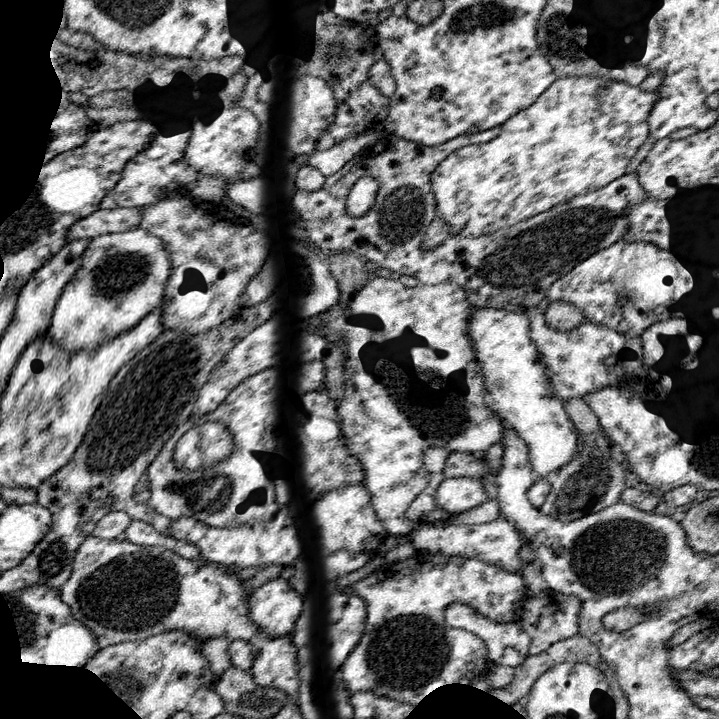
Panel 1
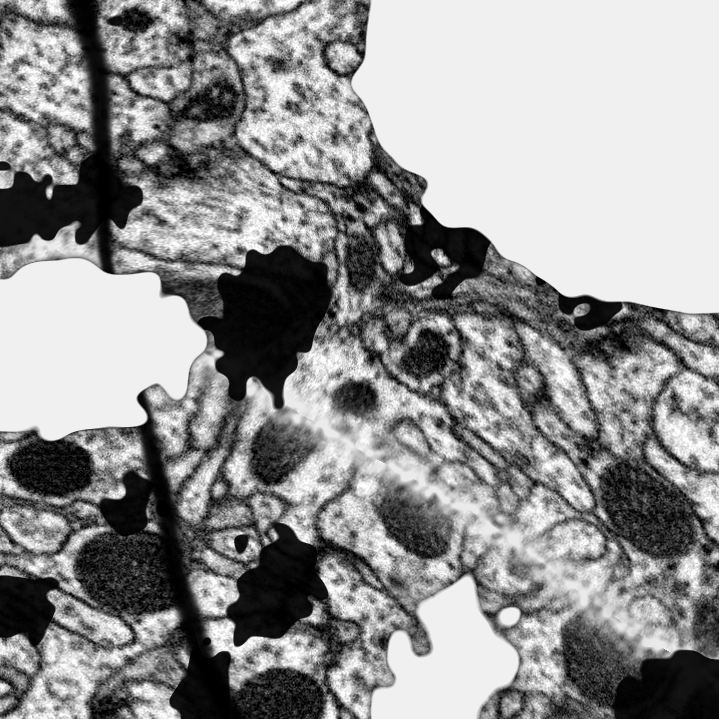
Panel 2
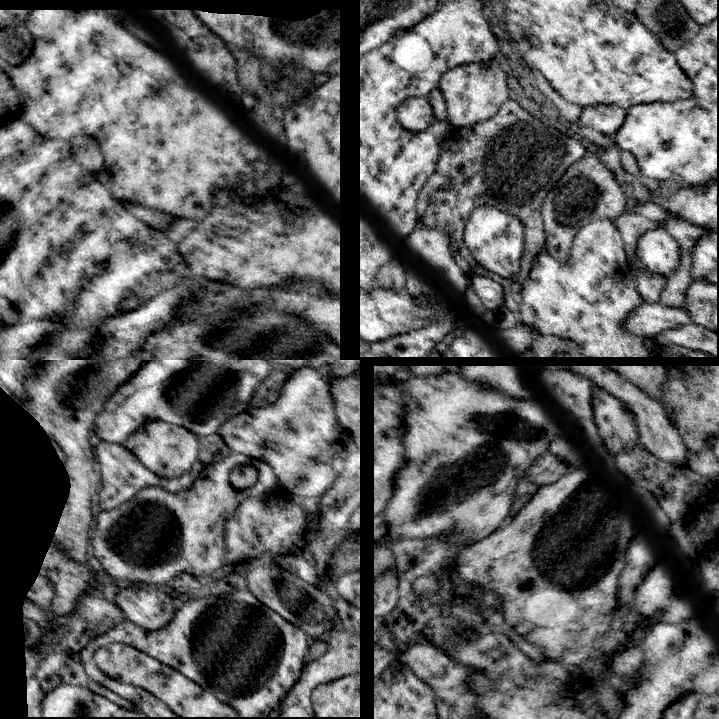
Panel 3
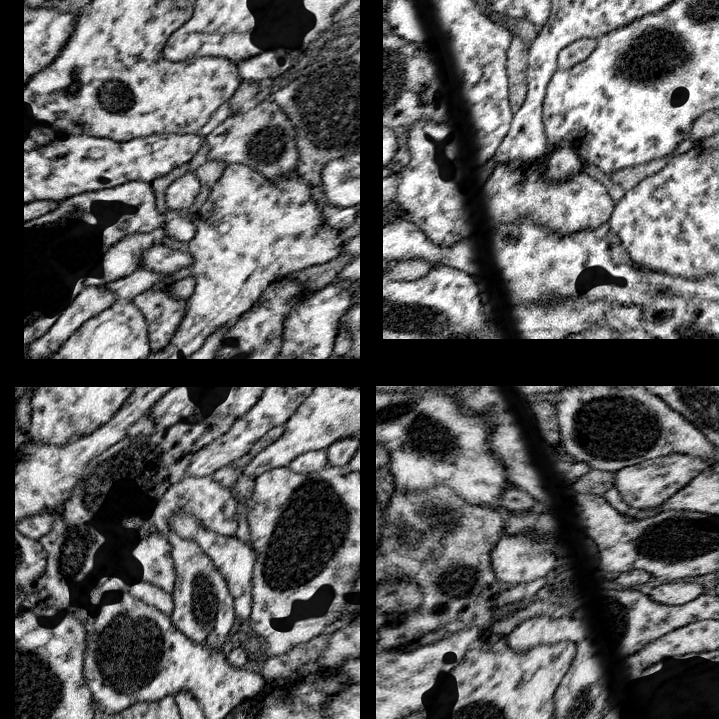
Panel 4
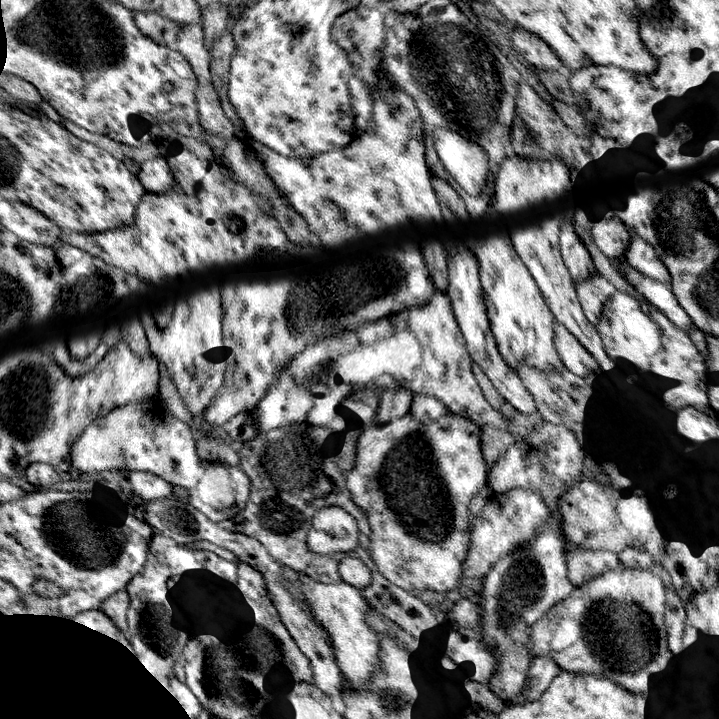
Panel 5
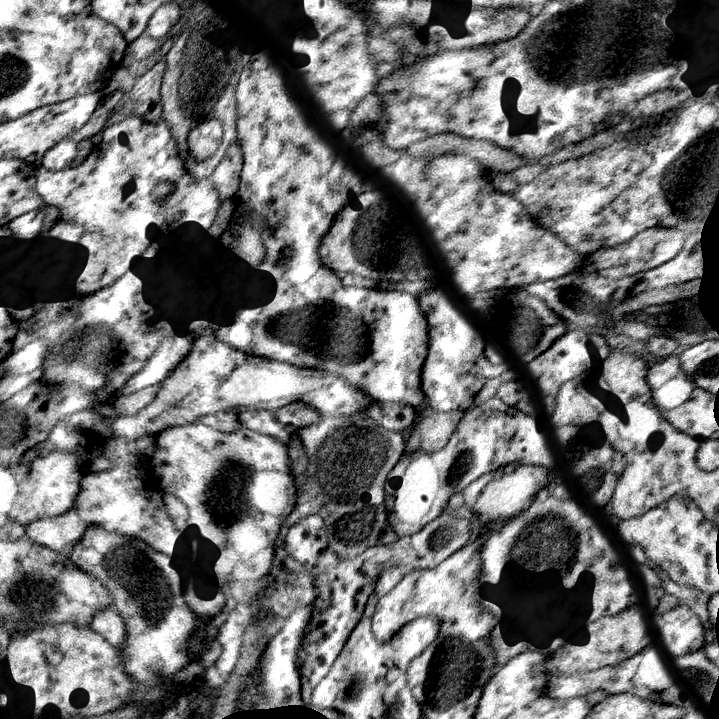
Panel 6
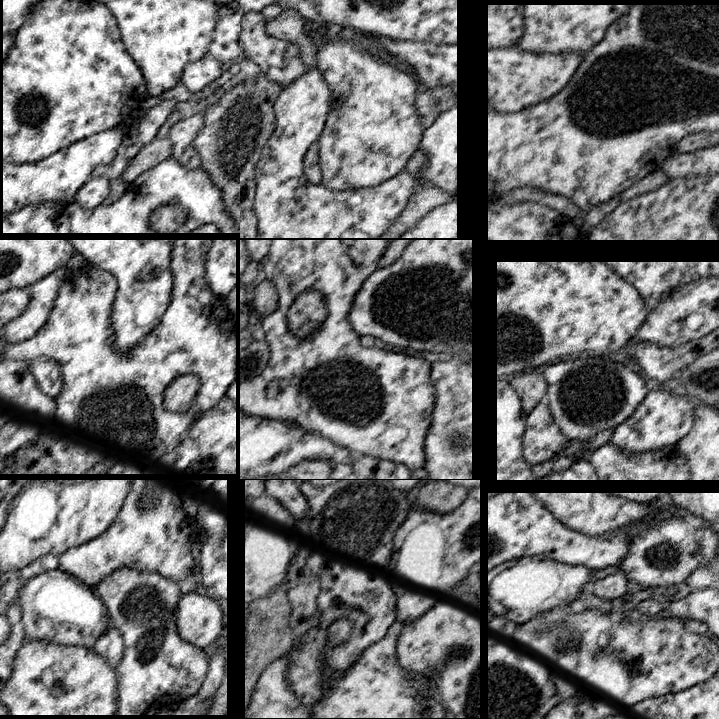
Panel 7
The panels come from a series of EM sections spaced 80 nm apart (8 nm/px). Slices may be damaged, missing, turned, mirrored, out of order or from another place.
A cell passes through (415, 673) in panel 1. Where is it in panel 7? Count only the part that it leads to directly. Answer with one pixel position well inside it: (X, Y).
(375, 691)

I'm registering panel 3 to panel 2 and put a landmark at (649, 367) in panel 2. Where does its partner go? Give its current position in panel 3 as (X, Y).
(717, 377)

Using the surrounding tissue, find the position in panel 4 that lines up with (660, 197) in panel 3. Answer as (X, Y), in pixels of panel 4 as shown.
(182, 149)

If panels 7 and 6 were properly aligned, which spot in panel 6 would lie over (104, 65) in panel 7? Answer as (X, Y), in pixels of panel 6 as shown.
(82, 32)

